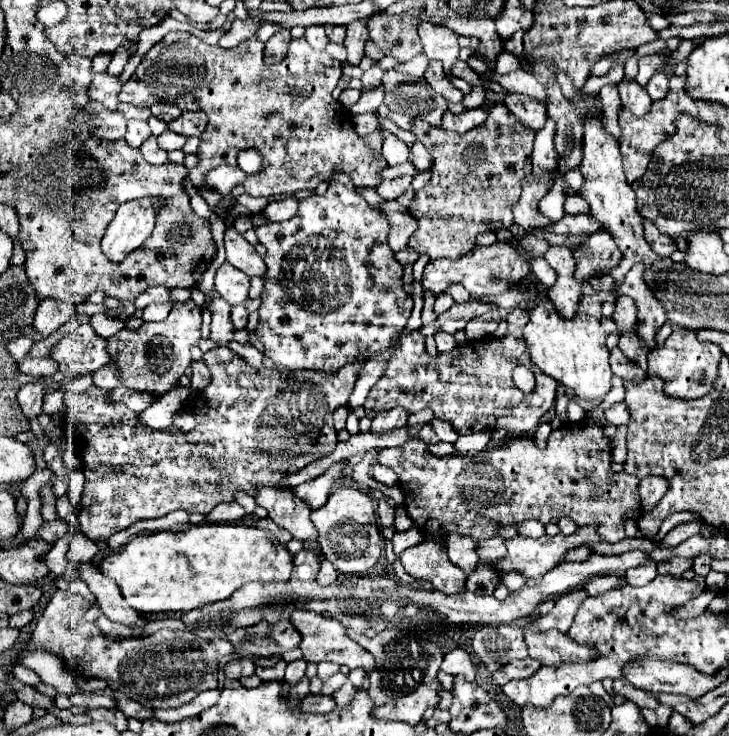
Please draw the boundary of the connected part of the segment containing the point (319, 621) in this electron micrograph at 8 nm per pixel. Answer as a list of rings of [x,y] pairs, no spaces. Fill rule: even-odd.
[[[302,609],[292,611],[290,621],[296,625],[296,629],[298,629],[300,635],[302,635],[300,649],[302,649],[304,659],[306,659],[308,663],[334,661],[334,663],[338,663],[338,665],[348,665],[350,669],[356,669],[356,667],[366,669],[366,671],[374,671],[374,669],[376,669],[372,653],[368,653],[368,651],[362,649],[356,641],[352,641],[352,639],[346,635],[346,629],[344,629],[338,621],[328,619],[328,617],[322,617],[322,615],[316,615],[316,613],[312,613],[312,611],[302,611]]]

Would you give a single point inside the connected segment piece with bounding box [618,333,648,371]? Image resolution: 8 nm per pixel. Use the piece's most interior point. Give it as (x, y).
(630, 346)

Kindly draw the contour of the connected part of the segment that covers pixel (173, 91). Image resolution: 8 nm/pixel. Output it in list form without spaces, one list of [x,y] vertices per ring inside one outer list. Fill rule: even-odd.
[[[256,37],[234,49],[236,55],[226,51],[222,63],[212,57],[212,47],[208,49],[210,61],[202,61],[202,85],[198,85],[198,79],[190,81],[190,77],[186,81],[196,85],[176,85],[174,73],[150,91],[150,103],[168,103],[210,115],[206,129],[210,131],[202,135],[198,147],[198,165],[188,173],[190,183],[210,209],[216,209],[216,203],[222,203],[224,195],[208,187],[206,173],[220,165],[236,165],[236,157],[244,149],[256,149],[264,159],[260,181],[242,183],[244,193],[252,197],[292,195],[300,189],[316,189],[334,171],[348,173],[360,189],[376,189],[380,185],[382,171],[388,167],[382,155],[382,131],[376,129],[372,137],[360,137],[346,109],[332,99],[332,89],[342,75],[340,61],[318,53],[306,39],[292,39],[288,55],[276,67],[264,63],[262,43]]]

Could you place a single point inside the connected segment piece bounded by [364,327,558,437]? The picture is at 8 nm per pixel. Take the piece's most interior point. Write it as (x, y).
(453, 386)

